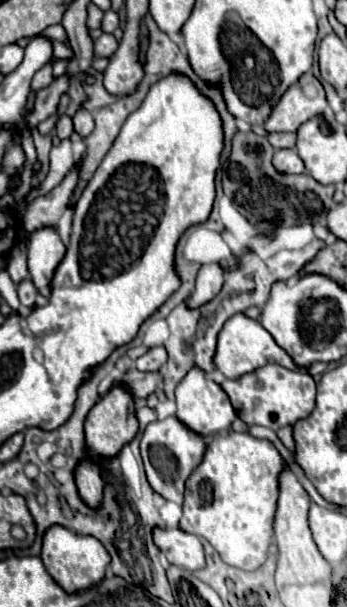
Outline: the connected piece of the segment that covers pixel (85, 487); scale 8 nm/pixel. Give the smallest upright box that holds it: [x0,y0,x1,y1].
[76,462,102,508]

